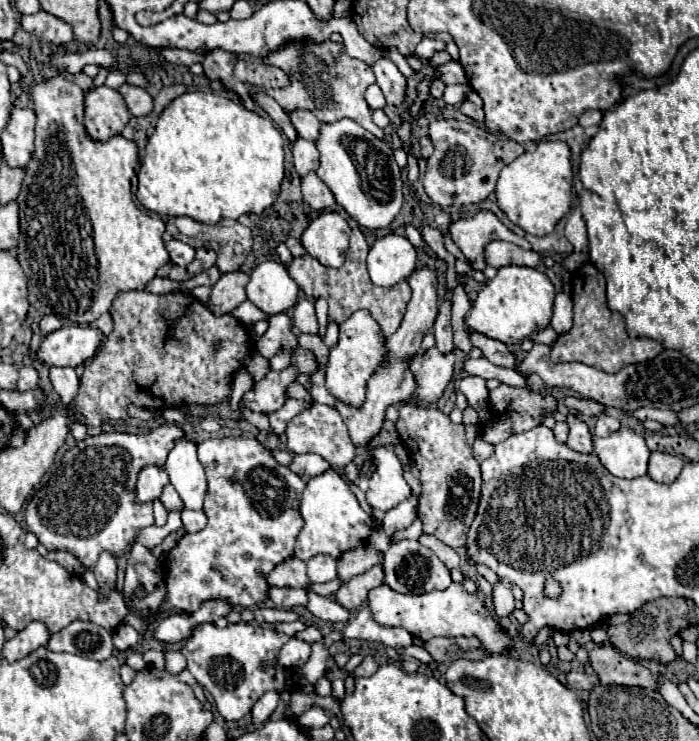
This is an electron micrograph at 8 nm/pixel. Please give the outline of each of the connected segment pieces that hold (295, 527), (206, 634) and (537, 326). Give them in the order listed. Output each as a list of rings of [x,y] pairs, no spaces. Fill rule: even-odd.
[[[241,436],[241,438],[205,440],[197,444],[197,452],[209,482],[209,490],[203,506],[203,512],[207,514],[209,522],[201,532],[185,534],[177,542],[177,546],[169,550],[167,558],[163,556],[167,600],[175,608],[185,612],[197,612],[203,602],[217,600],[217,598],[227,600],[233,606],[251,608],[269,598],[267,574],[279,562],[293,556],[297,534],[303,528],[299,502],[305,490],[305,482],[287,466],[277,464],[275,458],[269,454],[269,450],[259,440],[253,440],[253,438]]]
[[[237,622],[217,628],[213,624],[203,624],[189,640],[185,640],[181,652],[187,658],[187,670],[211,696],[217,712],[225,720],[237,722],[251,712],[253,704],[265,692],[277,690],[281,694],[299,690],[297,684],[287,682],[289,670],[277,664],[277,652],[287,640],[287,634],[277,632],[271,626]],[[263,664],[269,664],[269,668],[263,668]]]
[[[503,266],[497,276],[481,288],[475,304],[467,312],[465,326],[467,330],[511,344],[511,338],[523,340],[549,326],[553,316],[553,298],[555,286],[543,272],[527,266]]]

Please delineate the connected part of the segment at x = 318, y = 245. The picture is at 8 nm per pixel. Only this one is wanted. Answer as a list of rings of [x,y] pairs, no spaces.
[[[337,212],[319,214],[303,232],[301,242],[309,256],[321,264],[339,268],[345,260],[351,228]]]

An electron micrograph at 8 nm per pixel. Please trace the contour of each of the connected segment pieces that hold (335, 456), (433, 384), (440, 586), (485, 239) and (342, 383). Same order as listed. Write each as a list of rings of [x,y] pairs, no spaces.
[[[313,404],[313,408],[301,412],[301,416],[295,416],[289,422],[289,428],[285,432],[287,436],[287,448],[293,454],[305,454],[305,452],[313,452],[319,454],[321,458],[325,458],[333,470],[341,470],[345,468],[353,458],[355,458],[355,446],[349,440],[347,428],[339,416],[339,412],[331,406],[323,406],[323,404]]]
[[[429,348],[421,356],[415,354],[409,360],[409,370],[417,384],[415,396],[421,402],[433,404],[441,398],[441,392],[447,388],[453,376],[453,362],[453,352],[449,356],[443,356],[437,348]]]
[[[399,540],[391,544],[391,548],[383,556],[381,566],[385,572],[385,584],[401,594],[427,594],[433,590],[445,590],[451,584],[451,576],[445,564],[417,540]]]
[[[481,210],[471,218],[459,218],[451,222],[449,234],[475,270],[485,270],[485,246],[493,240],[513,242],[527,250],[531,248],[525,238],[511,232],[493,212],[487,210]]]
[[[369,310],[353,312],[345,322],[339,324],[339,342],[335,348],[329,350],[327,366],[325,366],[325,388],[343,404],[353,408],[363,406],[367,380],[373,372],[387,360],[387,340],[381,332],[381,326],[373,320]]]

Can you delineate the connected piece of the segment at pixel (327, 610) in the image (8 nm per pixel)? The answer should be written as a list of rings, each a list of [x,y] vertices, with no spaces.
[[[307,588],[307,594],[309,594],[309,612],[321,620],[331,620],[331,622],[347,622],[348,610],[343,608],[341,604],[337,604],[335,600],[331,598],[325,598],[325,596],[317,596],[313,594],[309,588]]]

